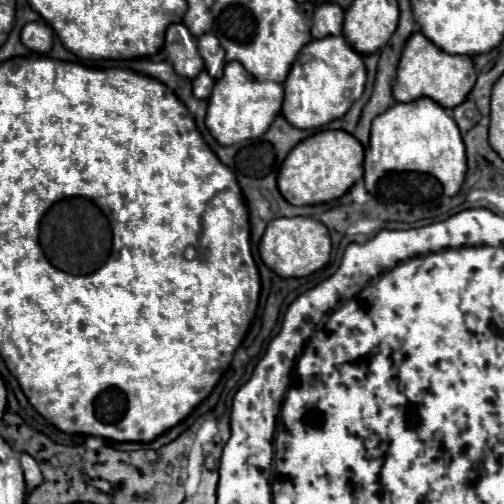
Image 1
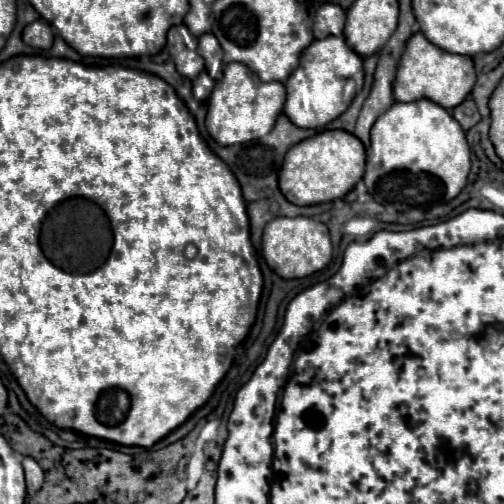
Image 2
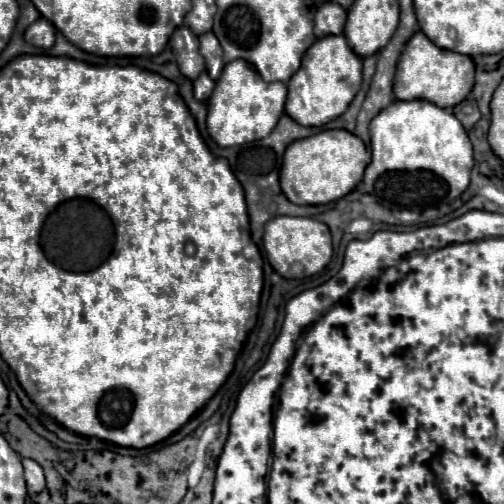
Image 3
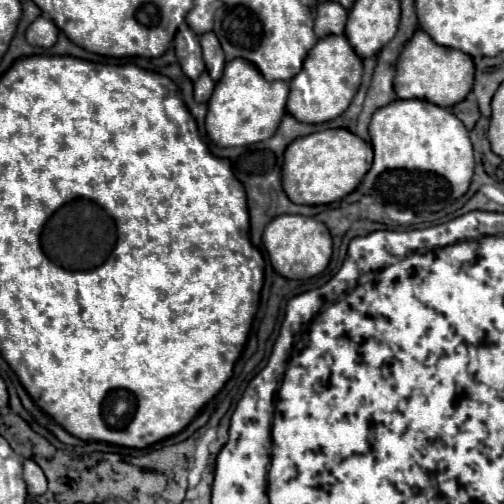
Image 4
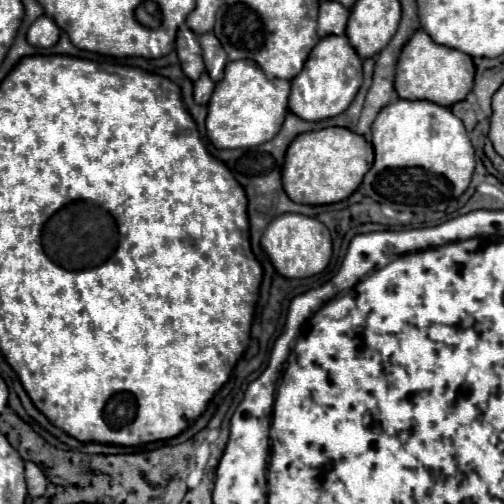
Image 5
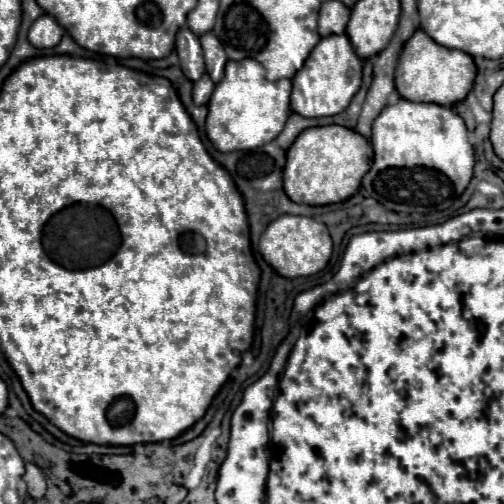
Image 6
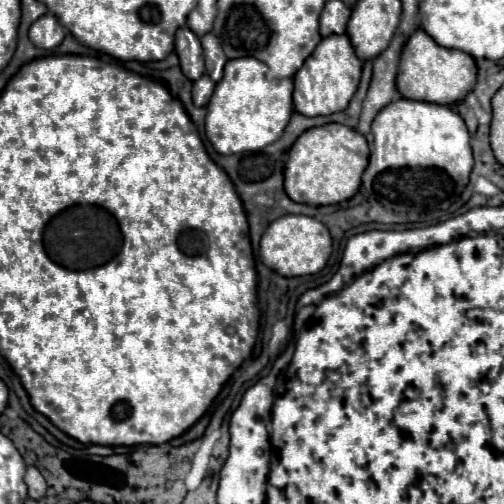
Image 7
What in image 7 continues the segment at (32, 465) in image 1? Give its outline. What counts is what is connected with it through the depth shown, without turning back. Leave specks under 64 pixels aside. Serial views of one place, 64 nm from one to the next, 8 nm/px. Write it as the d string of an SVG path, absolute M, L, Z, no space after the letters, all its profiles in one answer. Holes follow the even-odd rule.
M28 466L24 482L28 486L28 496L30 498L40 500L46 494L46 482L44 482L44 478L42 478L42 474L40 474L40 470L36 466Z

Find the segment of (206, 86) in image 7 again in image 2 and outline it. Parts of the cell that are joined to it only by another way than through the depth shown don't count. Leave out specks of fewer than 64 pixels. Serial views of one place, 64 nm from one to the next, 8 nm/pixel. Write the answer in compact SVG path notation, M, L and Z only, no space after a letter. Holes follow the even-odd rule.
M200 72L200 76L194 80L194 88L192 88L194 98L204 102L204 100L210 96L212 88L214 88L214 80L212 80L212 78L210 78L206 72Z

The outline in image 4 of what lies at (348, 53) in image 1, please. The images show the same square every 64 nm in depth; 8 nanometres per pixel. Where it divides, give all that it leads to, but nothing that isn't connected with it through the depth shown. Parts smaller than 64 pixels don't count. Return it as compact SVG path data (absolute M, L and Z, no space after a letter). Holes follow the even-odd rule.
M326 36L308 52L300 74L290 80L288 112L304 124L322 124L338 118L352 102L362 80L362 58L356 56L346 36Z

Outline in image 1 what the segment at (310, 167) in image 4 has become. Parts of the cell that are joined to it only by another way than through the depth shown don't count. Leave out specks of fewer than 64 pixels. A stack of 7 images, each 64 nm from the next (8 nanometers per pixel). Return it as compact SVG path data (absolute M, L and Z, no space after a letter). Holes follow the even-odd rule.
M324 130L318 132L288 152L284 164L278 172L278 190L294 206L322 204L340 198L362 178L362 144L344 130Z

